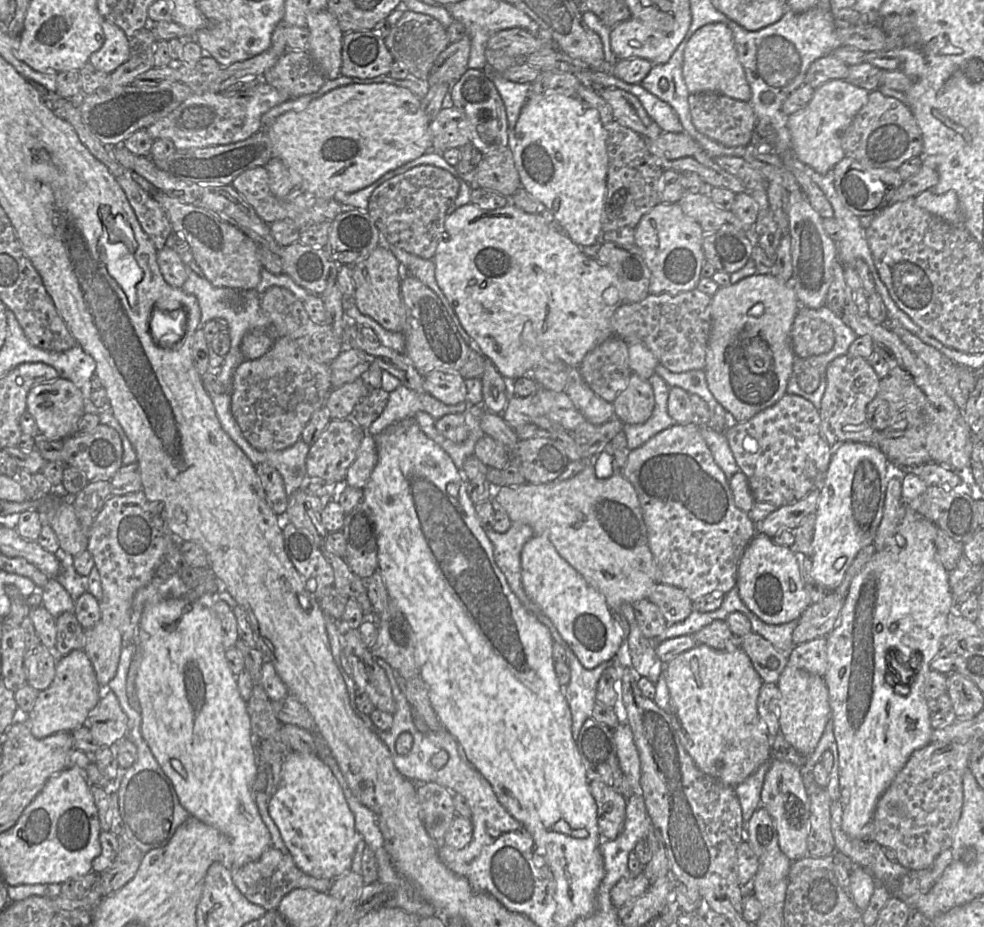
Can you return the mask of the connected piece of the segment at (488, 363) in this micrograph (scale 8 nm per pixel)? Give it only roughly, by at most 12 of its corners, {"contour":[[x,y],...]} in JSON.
{"contour":[[490,359],[480,380],[486,410],[502,415],[506,379]]}

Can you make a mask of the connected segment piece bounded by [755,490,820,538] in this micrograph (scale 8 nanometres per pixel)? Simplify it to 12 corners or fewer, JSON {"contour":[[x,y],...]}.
{"contour":[[819,490],[793,504],[776,508],[755,524],[772,538],[792,531],[815,513]]}

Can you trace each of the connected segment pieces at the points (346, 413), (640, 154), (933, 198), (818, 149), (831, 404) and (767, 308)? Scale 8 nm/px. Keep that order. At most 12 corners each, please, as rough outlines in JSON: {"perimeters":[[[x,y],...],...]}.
{"perimeters":[[[361,378],[332,389],[324,407],[331,420],[351,417],[370,392]],[[617,120],[607,132],[602,231],[634,228],[665,170]],[[925,190],[914,203],[951,224],[962,225],[954,191]],[[845,79],[788,118],[797,159],[826,174],[869,91]],[[869,359],[828,364],[818,411],[826,442],[869,444],[880,381]],[[773,273],[711,297],[704,372],[734,421],[786,394],[793,289]]]}

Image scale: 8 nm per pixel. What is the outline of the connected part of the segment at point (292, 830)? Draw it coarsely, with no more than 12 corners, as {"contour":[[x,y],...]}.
{"contour":[[290,752],[269,814],[315,878],[352,871],[360,834],[317,755]]}

